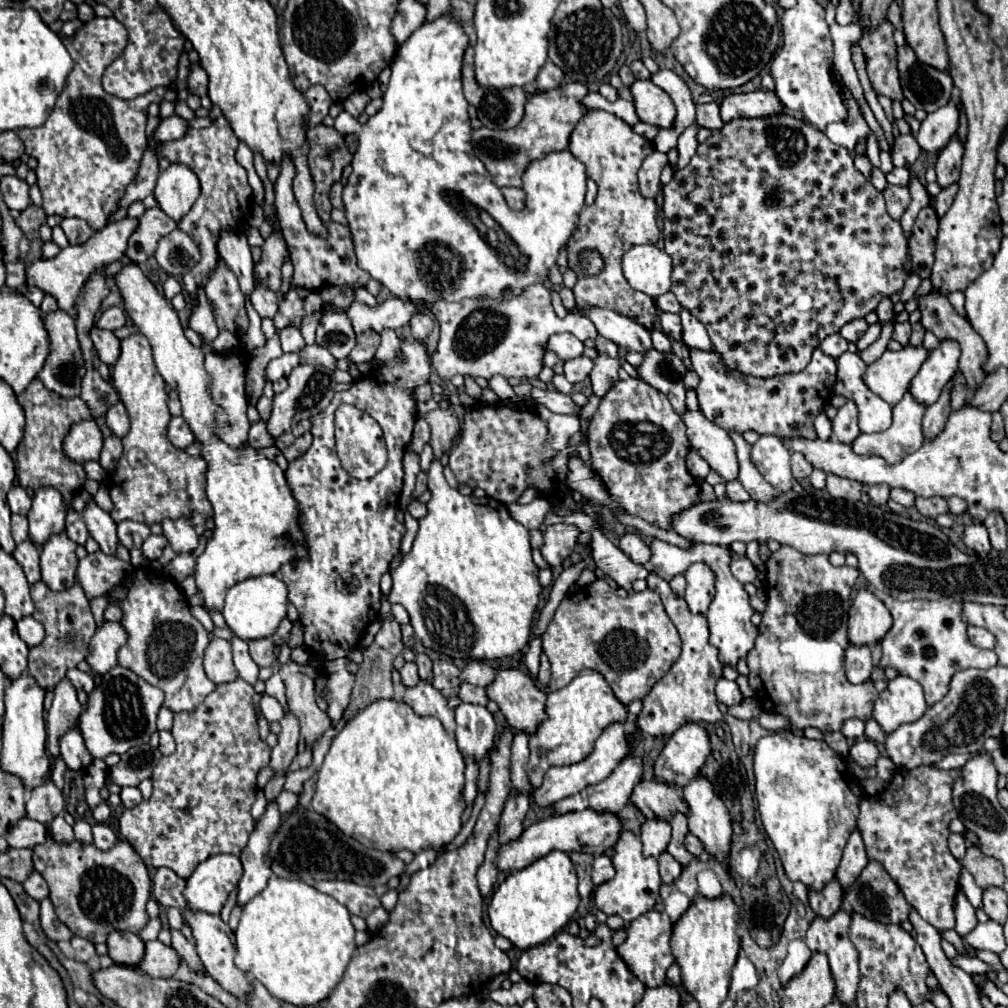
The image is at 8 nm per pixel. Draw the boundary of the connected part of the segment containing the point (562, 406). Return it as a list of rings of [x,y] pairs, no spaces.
[[[532,388],[530,398],[532,398],[532,402],[536,402],[536,404],[544,404],[550,412],[558,412],[558,414],[574,414],[574,416],[580,414],[580,408],[572,402],[572,398],[566,396],[566,394],[556,392],[556,390],[542,392],[542,390],[538,390],[538,388]]]

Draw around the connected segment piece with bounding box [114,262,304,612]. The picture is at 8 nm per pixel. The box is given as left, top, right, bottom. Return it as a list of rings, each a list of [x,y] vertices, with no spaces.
[[[130,262],[124,264],[122,270],[118,274],[114,274],[114,282],[120,288],[122,300],[124,300],[124,310],[130,316],[130,320],[136,324],[136,328],[148,338],[150,346],[152,346],[152,356],[156,362],[156,368],[160,372],[160,376],[164,378],[164,382],[170,388],[178,390],[180,402],[182,402],[182,416],[184,420],[188,420],[188,426],[192,428],[192,434],[196,438],[196,442],[200,444],[200,454],[208,466],[206,470],[206,496],[214,508],[214,536],[212,540],[208,540],[204,552],[196,558],[196,586],[198,586],[198,594],[204,600],[204,610],[216,610],[220,612],[224,606],[224,596],[226,592],[246,580],[246,578],[254,578],[254,576],[262,576],[262,574],[276,574],[276,570],[286,564],[292,562],[296,558],[304,556],[304,534],[300,532],[298,526],[298,504],[288,488],[286,476],[280,470],[280,466],[274,460],[268,460],[260,450],[252,448],[250,444],[246,444],[244,448],[230,448],[218,434],[220,428],[224,428],[226,424],[218,420],[218,406],[214,404],[210,392],[208,392],[208,372],[204,370],[204,354],[208,348],[194,348],[190,344],[190,340],[184,336],[184,328],[180,326],[178,314],[172,308],[170,300],[154,286],[154,282],[144,274],[144,270]]]

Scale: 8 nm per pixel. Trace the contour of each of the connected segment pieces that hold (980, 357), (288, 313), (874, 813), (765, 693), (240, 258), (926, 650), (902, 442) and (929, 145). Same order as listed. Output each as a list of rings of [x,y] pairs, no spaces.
[[[926,294],[920,298],[920,312],[922,312],[922,324],[926,330],[932,330],[938,338],[952,338],[960,344],[962,348],[962,356],[960,356],[960,372],[966,380],[966,386],[970,390],[976,390],[980,388],[980,384],[984,382],[986,378],[986,372],[984,372],[984,364],[986,364],[986,356],[988,356],[988,348],[984,344],[984,340],[978,336],[978,332],[968,324],[966,318],[958,316],[954,312],[954,308],[950,306],[948,298],[942,296],[942,294]]]
[[[284,154],[280,162],[280,176],[274,182],[274,192],[276,192],[276,212],[280,218],[280,228],[282,234],[288,242],[290,248],[290,260],[294,264],[294,276],[292,276],[292,286],[290,292],[286,294],[284,302],[280,304],[278,314],[274,316],[274,324],[278,330],[286,326],[296,326],[300,328],[300,322],[306,314],[318,310],[322,312],[328,304],[336,308],[346,308],[352,302],[352,294],[356,288],[364,286],[370,276],[362,268],[358,268],[356,254],[354,254],[354,244],[352,244],[352,234],[348,232],[348,226],[342,226],[338,222],[326,222],[326,236],[318,236],[308,232],[300,206],[294,198],[292,192],[292,180],[296,176],[296,166],[288,154]]]
[[[932,766],[896,770],[884,792],[860,802],[858,816],[868,858],[882,862],[908,904],[938,932],[952,930],[956,924],[954,898],[960,888],[960,862],[948,852],[946,840],[950,836],[948,824],[956,818],[952,784],[958,776],[960,770],[936,770]]]
[[[782,546],[766,562],[768,580],[768,606],[762,614],[762,624],[758,626],[758,638],[748,652],[748,680],[754,692],[754,700],[762,710],[782,714],[790,720],[790,730],[804,730],[814,726],[822,732],[836,732],[848,718],[868,720],[872,718],[872,706],[876,702],[878,690],[872,680],[862,684],[850,684],[844,676],[844,652],[848,642],[848,610],[852,604],[850,592],[858,578],[858,568],[832,566],[828,556],[816,554],[806,556],[790,546]]]
[[[232,230],[220,232],[218,254],[224,258],[224,262],[238,276],[242,292],[250,294],[254,288],[254,262],[250,256],[250,246],[246,242],[246,236],[236,234]]]
[[[892,596],[884,600],[892,614],[892,628],[882,638],[882,668],[894,668],[902,676],[910,676],[924,688],[928,706],[940,702],[948,694],[952,676],[966,668],[992,668],[998,664],[994,650],[982,650],[968,642],[966,624],[960,620],[960,606],[948,596],[940,600],[910,600],[902,602]]]
[[[910,392],[904,394],[904,398],[894,406],[894,422],[888,430],[876,432],[876,434],[860,434],[852,442],[852,450],[856,454],[870,454],[870,456],[880,456],[888,464],[898,464],[904,456],[916,452],[924,444],[924,434],[922,434],[922,416],[926,412],[926,406],[916,402]]]
[[[950,100],[946,106],[926,116],[926,120],[920,124],[916,138],[924,152],[936,154],[948,144],[948,140],[956,130],[958,130],[958,108],[956,102]]]

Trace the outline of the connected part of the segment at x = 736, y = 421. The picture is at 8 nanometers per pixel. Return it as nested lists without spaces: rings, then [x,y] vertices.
[[[692,348],[690,362],[696,374],[700,376],[696,392],[702,414],[720,428],[736,432],[754,430],[758,434],[774,434],[780,438],[788,436],[816,438],[814,418],[818,416],[826,402],[822,390],[830,390],[832,384],[836,382],[836,360],[820,352],[820,348],[814,350],[812,362],[802,372],[780,374],[768,380],[738,374],[734,368],[724,368],[720,356],[716,356],[716,352],[712,350],[700,352]]]

